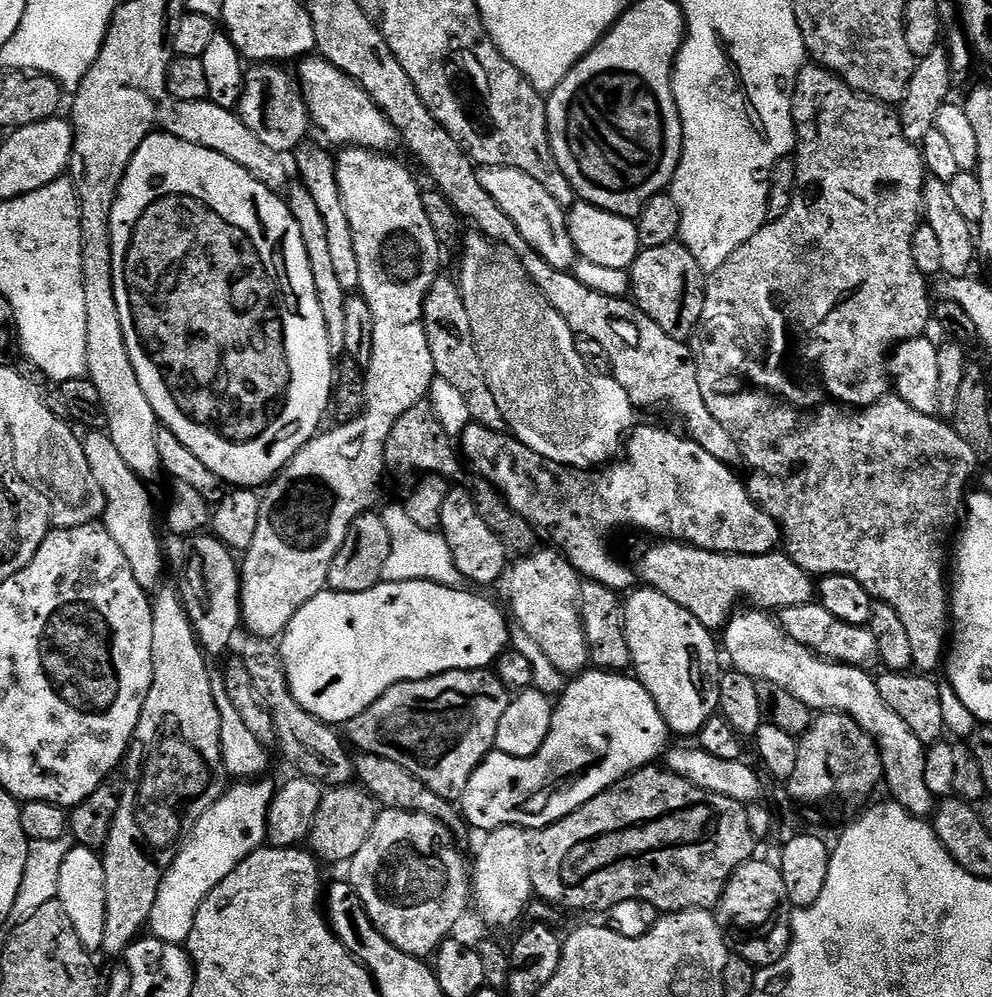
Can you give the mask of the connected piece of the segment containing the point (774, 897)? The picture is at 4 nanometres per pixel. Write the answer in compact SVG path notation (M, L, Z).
M753 858L732 872L715 911L716 921L725 934L729 951L757 968L780 961L792 936L792 907L779 867Z

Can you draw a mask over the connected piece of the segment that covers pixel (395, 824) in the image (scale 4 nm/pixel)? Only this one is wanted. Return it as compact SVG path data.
M384 808L377 815L374 830L370 838L358 850L356 857L350 861L352 876L350 882L366 906L372 924L398 950L411 956L428 958L440 947L443 940L449 939L456 928L456 923L470 908L470 868L464 865L464 856L456 849L453 829L441 820L430 818L421 812L407 812L401 808Z

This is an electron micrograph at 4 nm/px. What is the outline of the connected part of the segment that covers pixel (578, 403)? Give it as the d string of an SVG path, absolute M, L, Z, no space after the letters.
M475 230L469 233L464 240L458 285L466 302L466 314L470 314L470 330L474 334L474 346L482 362L486 386L490 386L498 410L502 410L507 431L554 464L596 470L615 461L638 420L630 394L618 386L612 375L599 376L588 369L583 354L576 349L576 333L566 318L550 306L546 294L534 286L519 258L504 244L495 244Z

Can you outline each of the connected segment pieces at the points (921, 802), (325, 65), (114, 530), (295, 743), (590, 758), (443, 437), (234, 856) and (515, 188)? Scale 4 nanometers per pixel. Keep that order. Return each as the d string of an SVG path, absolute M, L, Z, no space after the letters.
M737 611L722 629L722 635L724 635L724 640L722 636L722 648L727 659L728 656L732 659L731 667L735 671L751 676L757 682L762 680L774 682L774 686L782 686L782 690L790 690L790 694L794 694L794 698L800 699L801 702L806 702L806 706L811 708L813 713L841 712L852 718L875 742L876 749L880 752L884 767L883 783L886 788L888 784L888 792L892 795L889 797L895 803L901 804L912 816L931 817L938 800L937 797L930 794L930 790L926 786L926 758L924 757L926 746L916 737L914 730L910 730L910 726L906 726L906 722L902 722L902 718L898 718L898 714L894 714L894 710L890 710L890 706L886 706L882 694L878 694L878 686L873 673L868 673L868 670L864 668L855 668L849 664L837 664L834 660L825 660L823 656L817 656L806 646L790 639L781 628L779 619L772 617L771 620L768 617L771 615L767 611L748 611L752 612Z
M304 58L299 61L298 83L308 104L311 119L324 131L327 143L339 146L367 148L373 152L391 153L395 144L401 143L396 127L388 121L384 111L374 103L370 94L362 90L356 80L349 78L345 72L338 70L323 58Z
M89 431L82 443L86 462L90 462L90 470L94 470L94 478L98 486L102 486L102 494L106 494L108 499L102 517L103 526L110 538L118 542L122 554L126 554L126 562L130 562L130 571L134 573L138 586L146 590L155 589L156 579L164 572L164 552L160 549L159 538L156 537L156 508L152 505L151 494L148 493L149 485L138 474L134 474L130 466L126 466L126 461L122 454L118 454L107 431Z
M248 638L244 644L242 659L250 678L253 679L253 689L258 697L262 698L264 707L273 718L275 743L280 746L285 762L293 764L299 775L308 776L321 786L338 788L341 784L353 783L354 762L350 756L348 758L344 750L341 733L339 736L336 733L339 731L333 725L322 723L318 718L314 718L314 714L302 710L302 706L294 702L290 695L290 686L284 673L279 647L271 640Z
M585 670L567 681L552 714L552 733L536 753L518 758L493 750L485 756L474 774L470 774L464 796L458 802L463 819L467 823L469 820L474 827L481 828L481 833L484 834L500 827L520 827L527 830L548 828L590 802L590 798L602 794L612 784L617 784L623 776L630 776L638 769L659 761L656 759L659 756L661 759L669 743L668 739L668 727L662 714L658 714L658 706L654 706L654 698L650 698L635 675Z
M428 400L416 403L400 415L384 443L384 465L389 473L416 472L415 474L445 476L452 480L459 472L460 464L462 465L462 462L453 437L445 432Z
M268 778L249 779L247 782L236 782L232 785L214 802L214 806L210 806L210 810L206 810L206 814L202 814L202 818L198 818L190 835L183 841L180 851L176 853L176 860L165 872L162 886L158 886L158 896L154 898L154 908L150 910L147 927L151 935L162 942L187 945L190 930L194 930L194 918L210 890L214 890L214 886L218 886L222 878L229 876L248 855L265 843L268 811L272 805L272 797L276 795L277 785L271 784Z
M512 167L481 169L479 181L490 194L490 198L494 198L498 206L502 206L510 222L518 226L518 234L522 234L522 238L526 238L526 242L530 242L532 249L542 258L546 258L550 266L568 270L575 265L578 253L568 229L568 212L565 205L550 198L550 193L540 182Z

